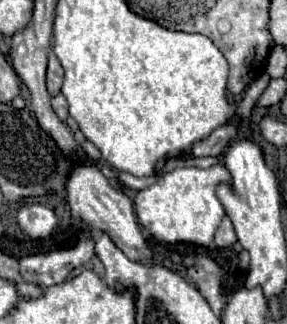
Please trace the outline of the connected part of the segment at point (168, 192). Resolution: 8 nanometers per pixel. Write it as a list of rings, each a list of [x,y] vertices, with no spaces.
[[[220,164],[210,168],[182,166],[166,172],[160,180],[140,190],[134,198],[134,210],[140,226],[154,240],[164,244],[192,242],[200,246],[210,246],[214,240],[214,232],[222,222],[222,216],[226,214],[224,208],[220,208],[220,200],[214,192],[214,188],[222,180],[226,180],[226,168],[222,168]]]

